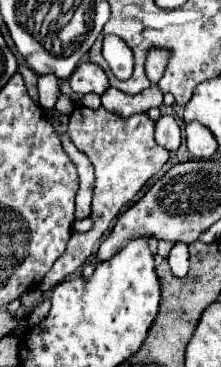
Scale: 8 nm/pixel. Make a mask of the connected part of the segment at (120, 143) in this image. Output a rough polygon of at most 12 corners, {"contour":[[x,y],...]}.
{"contour":[[78,106],[68,136],[94,170],[92,228],[40,282],[48,292],[94,252],[168,162],[146,114]]}

